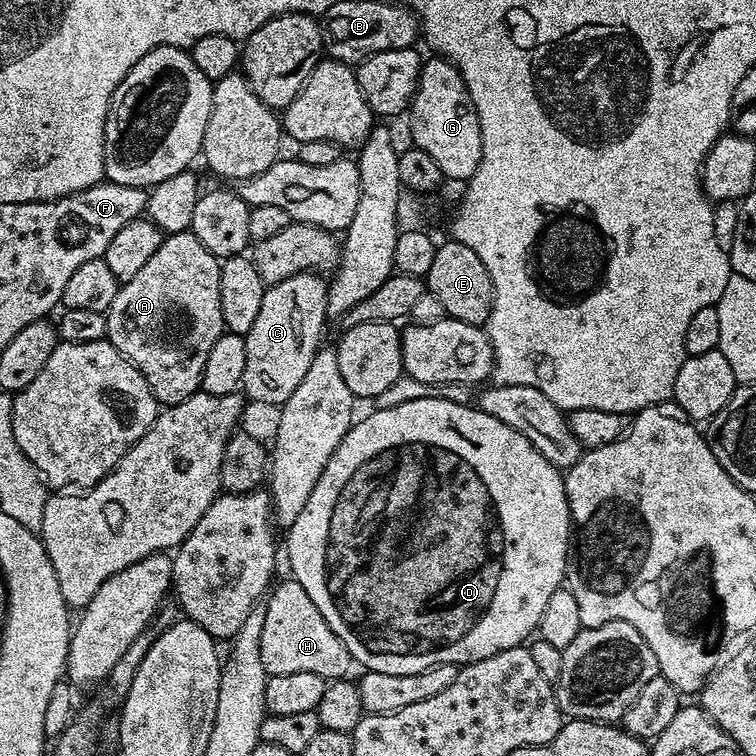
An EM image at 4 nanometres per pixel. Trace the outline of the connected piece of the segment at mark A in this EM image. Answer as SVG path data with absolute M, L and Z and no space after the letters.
M192 231L174 232L165 235L158 246L154 258L134 274L134 278L121 283L114 302L106 313L108 317L107 339L146 378L154 398L161 405L186 402L196 392L201 391L202 370L206 370L206 358L214 342L223 336L226 329L222 318L222 302L218 282L221 261Z

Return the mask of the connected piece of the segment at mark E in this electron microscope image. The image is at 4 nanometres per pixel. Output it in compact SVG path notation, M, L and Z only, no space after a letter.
M451 238L445 240L445 244L441 243L434 254L434 262L426 277L427 291L432 292L434 298L438 298L438 302L442 302L445 313L451 319L461 320L473 326L487 325L492 309L490 270L486 270L486 266L482 266L482 258L478 258L478 254L474 254L474 250L470 250L470 246L462 246L462 242Z

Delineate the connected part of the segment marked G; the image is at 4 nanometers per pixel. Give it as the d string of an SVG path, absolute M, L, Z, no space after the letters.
M443 58L425 59L420 65L420 83L412 95L411 143L438 162L441 177L466 182L478 170L482 158L482 130L466 82L454 64Z

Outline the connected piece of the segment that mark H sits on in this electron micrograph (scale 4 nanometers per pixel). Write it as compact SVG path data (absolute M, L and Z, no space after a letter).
M285 578L278 584L271 589L266 622L262 625L261 658L267 675L305 672L318 674L326 682L347 677L348 667L354 664L352 656L338 634L330 630L326 618L318 614L318 606L310 602L310 594L306 594L298 581L291 578Z

